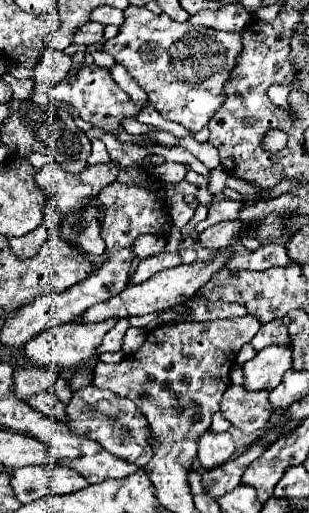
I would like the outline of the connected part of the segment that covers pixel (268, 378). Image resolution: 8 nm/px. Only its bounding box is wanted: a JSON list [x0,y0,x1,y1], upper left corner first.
[243,346,293,390]

